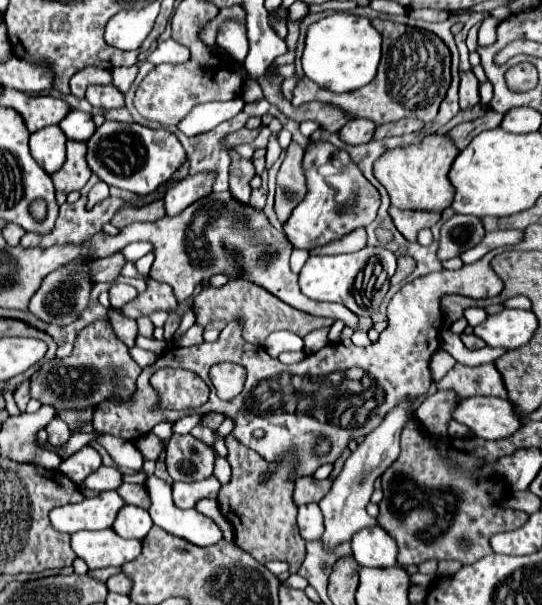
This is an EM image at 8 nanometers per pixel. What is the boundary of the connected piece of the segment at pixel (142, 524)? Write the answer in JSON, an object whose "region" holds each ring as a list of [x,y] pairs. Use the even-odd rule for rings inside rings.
{"region":[[[124,506],[120,508],[112,530],[122,536],[122,538],[136,538],[142,540],[152,528],[152,520],[150,514],[144,508],[136,508],[136,506]]]}

